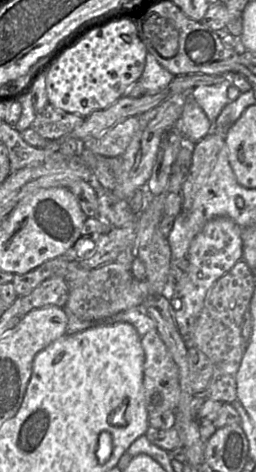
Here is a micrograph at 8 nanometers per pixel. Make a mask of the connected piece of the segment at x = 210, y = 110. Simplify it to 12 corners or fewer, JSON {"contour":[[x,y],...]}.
{"contour":[[231,79],[202,85],[191,96],[209,119],[211,131],[231,102]]}

